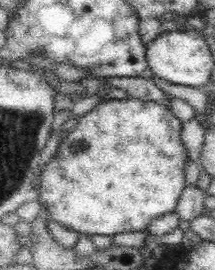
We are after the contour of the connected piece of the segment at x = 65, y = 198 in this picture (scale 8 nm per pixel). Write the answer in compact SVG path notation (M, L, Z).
M128 96L126 99L110 99L94 106L91 111L79 119L77 125L69 131L69 134L61 140L57 151L50 161L43 166L41 172L41 183L36 194L41 207L47 208L48 214L58 224L64 225L67 229L83 234L106 234L112 236L118 233L138 232L146 229L146 226L163 214L174 211L177 202L185 188L184 166L188 153L180 138L181 121L170 111L170 108L154 101L143 101L142 99Z

